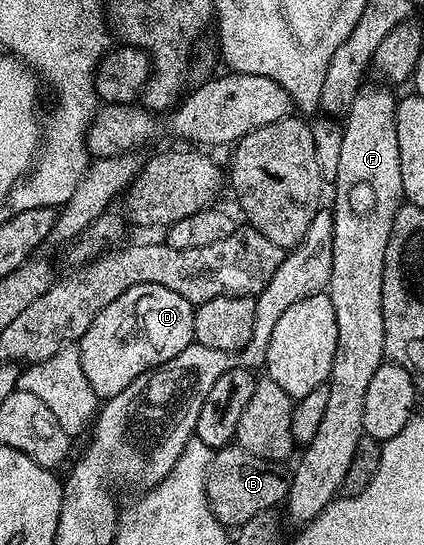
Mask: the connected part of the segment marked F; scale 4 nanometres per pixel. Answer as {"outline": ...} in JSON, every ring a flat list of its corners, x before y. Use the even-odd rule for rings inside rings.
{"outline":[[362,88,358,92,357,97,351,103,349,112,343,118,343,128,341,129,342,145,339,147,339,167,335,188,333,193,333,205,331,204,331,212,333,214,333,258,331,259,331,279,329,280,328,294,331,303,335,307,335,323,337,324,337,346,335,347,335,359,333,366,329,372,327,391,327,407,323,414,323,424,319,426,319,432,316,433,315,439,311,439,311,443,304,450,305,453,301,458,298,456,297,470,291,473,289,482,289,496,287,498,287,506,289,505,289,517,293,521,301,521,300,523,308,523,314,521,324,509,335,500,342,492,341,484,343,479,347,479,347,470,351,467,351,459,355,455,355,447,359,447,359,439,365,436,365,428,363,427,363,399,367,399,367,383,371,383,371,375,375,375,375,371,386,360,385,355,385,332,383,331,383,267,385,266,385,252,387,251,387,243,391,239,391,227,395,223,395,215,400,211,405,192,403,191,403,175,401,174,401,164,399,163,399,135,395,131,395,111,397,110,398,98,393,97,394,90,389,89,368,89]]}

